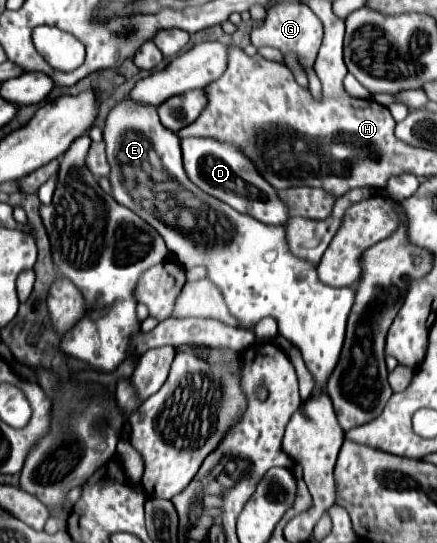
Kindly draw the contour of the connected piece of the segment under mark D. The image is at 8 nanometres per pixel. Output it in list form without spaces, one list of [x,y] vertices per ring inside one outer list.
[[[185,138],[181,140],[183,166],[189,180],[205,194],[233,206],[233,210],[241,214],[249,214],[265,224],[285,224],[287,222],[287,206],[277,196],[275,188],[269,186],[261,174],[255,170],[251,160],[247,160],[241,150],[229,144],[221,144],[211,138]]]

